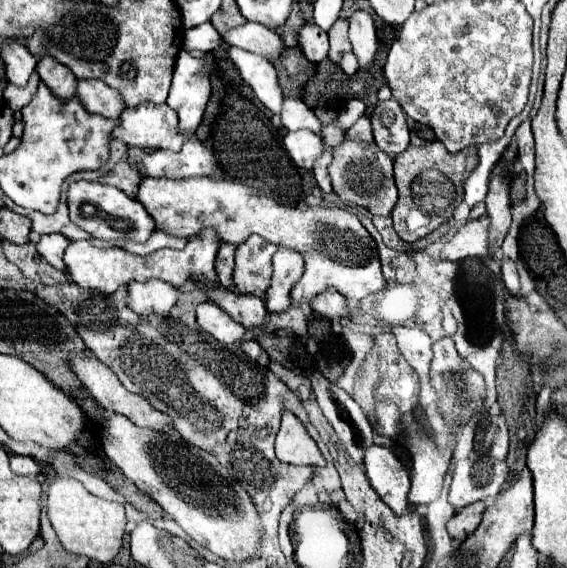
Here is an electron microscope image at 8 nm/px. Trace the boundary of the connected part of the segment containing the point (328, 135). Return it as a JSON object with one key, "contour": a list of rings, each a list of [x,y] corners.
{"contour":[[[331,122],[331,124],[325,124],[323,126],[323,142],[325,142],[325,146],[329,146],[329,148],[333,148],[333,146],[337,146],[341,140],[343,140],[343,130],[339,130],[339,126],[337,126],[337,122]]]}

